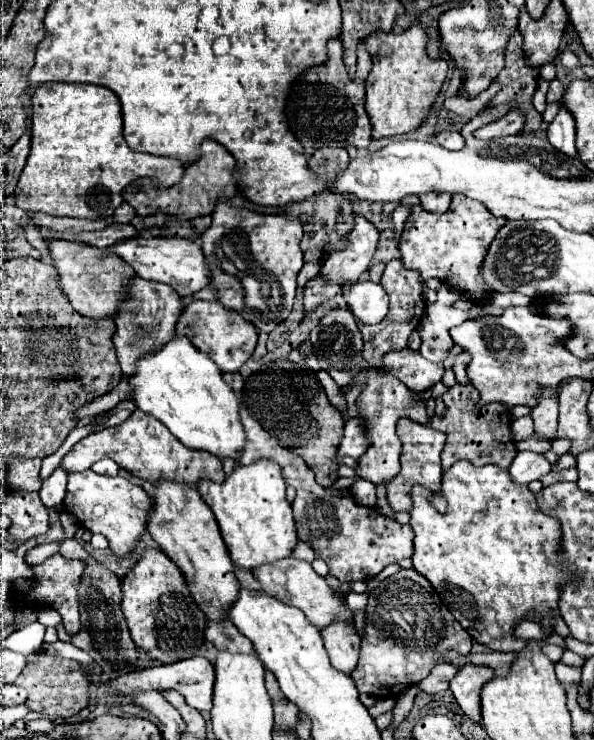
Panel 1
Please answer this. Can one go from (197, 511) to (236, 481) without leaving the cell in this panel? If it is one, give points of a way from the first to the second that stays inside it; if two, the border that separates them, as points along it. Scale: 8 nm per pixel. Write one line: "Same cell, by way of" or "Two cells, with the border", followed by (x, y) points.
Two cells, with the border (196, 485), (198, 493), (202, 496), (202, 501), (206, 502), (206, 505), (209, 506), (214, 514), (218, 529), (234, 566)

